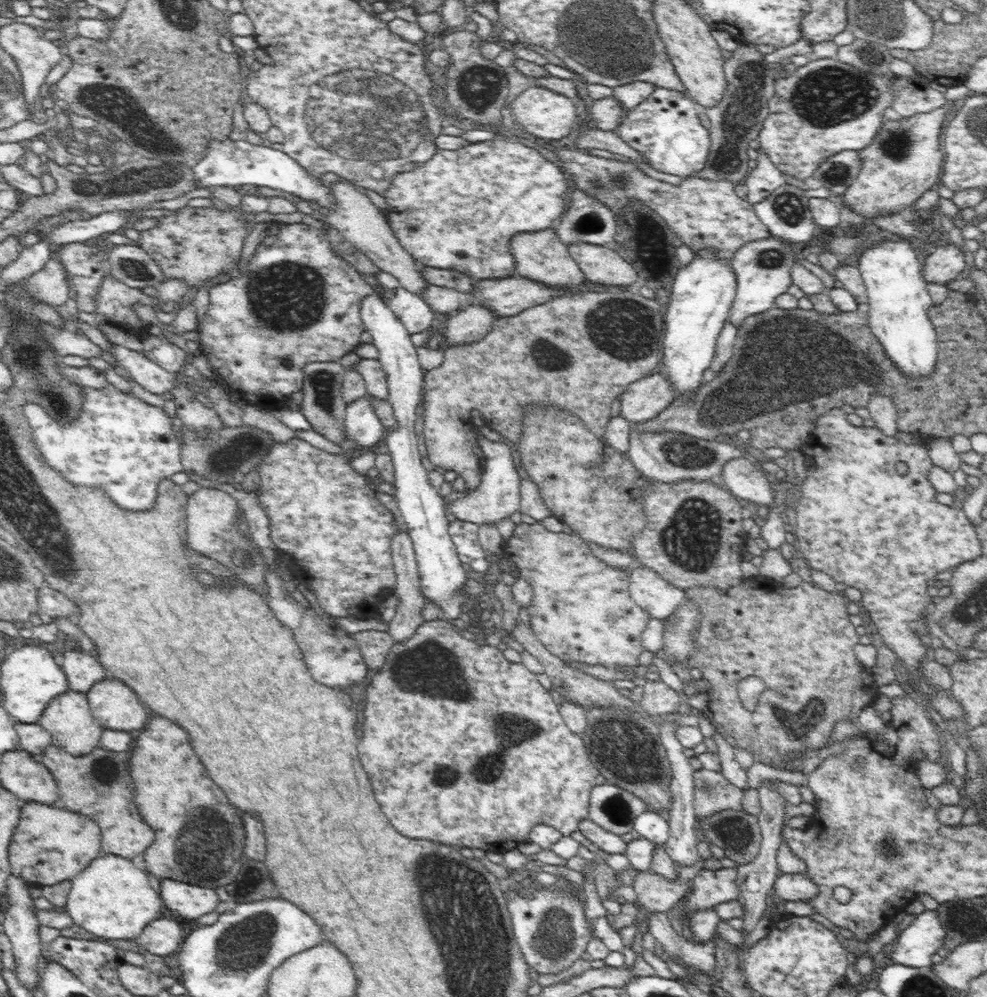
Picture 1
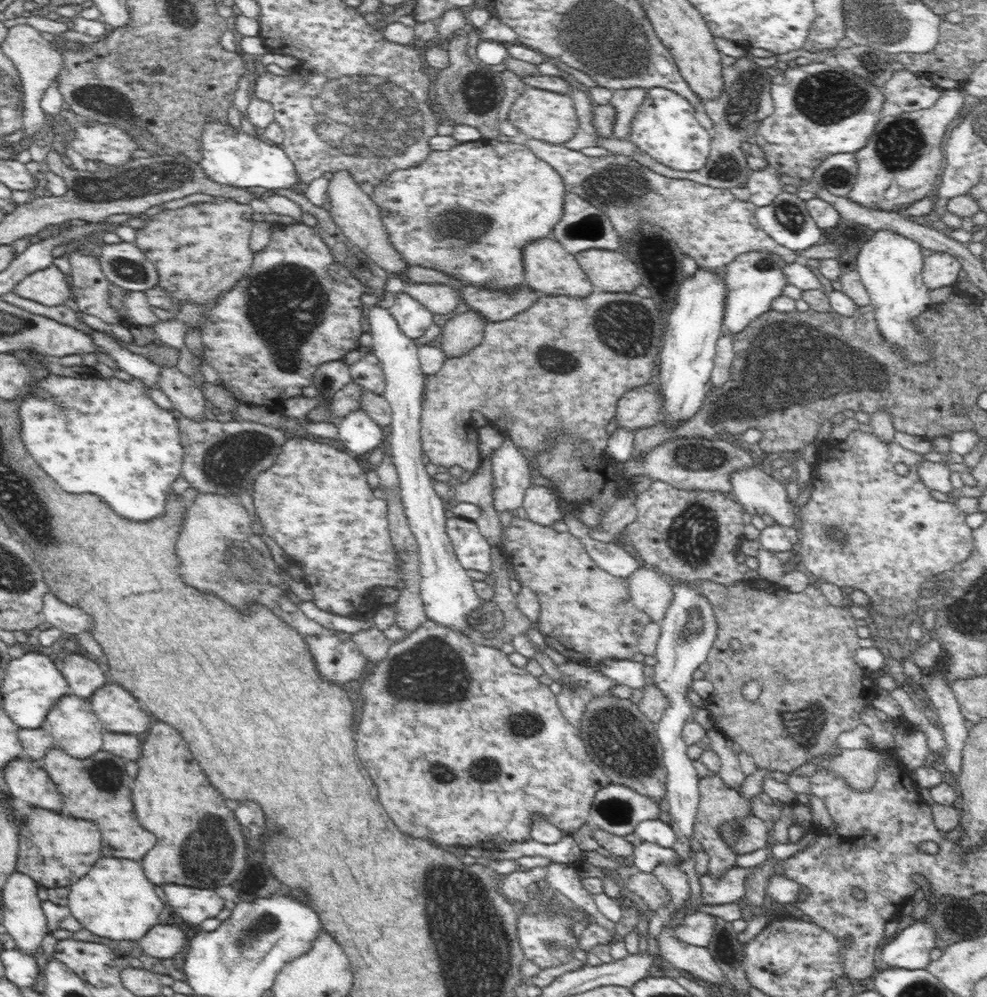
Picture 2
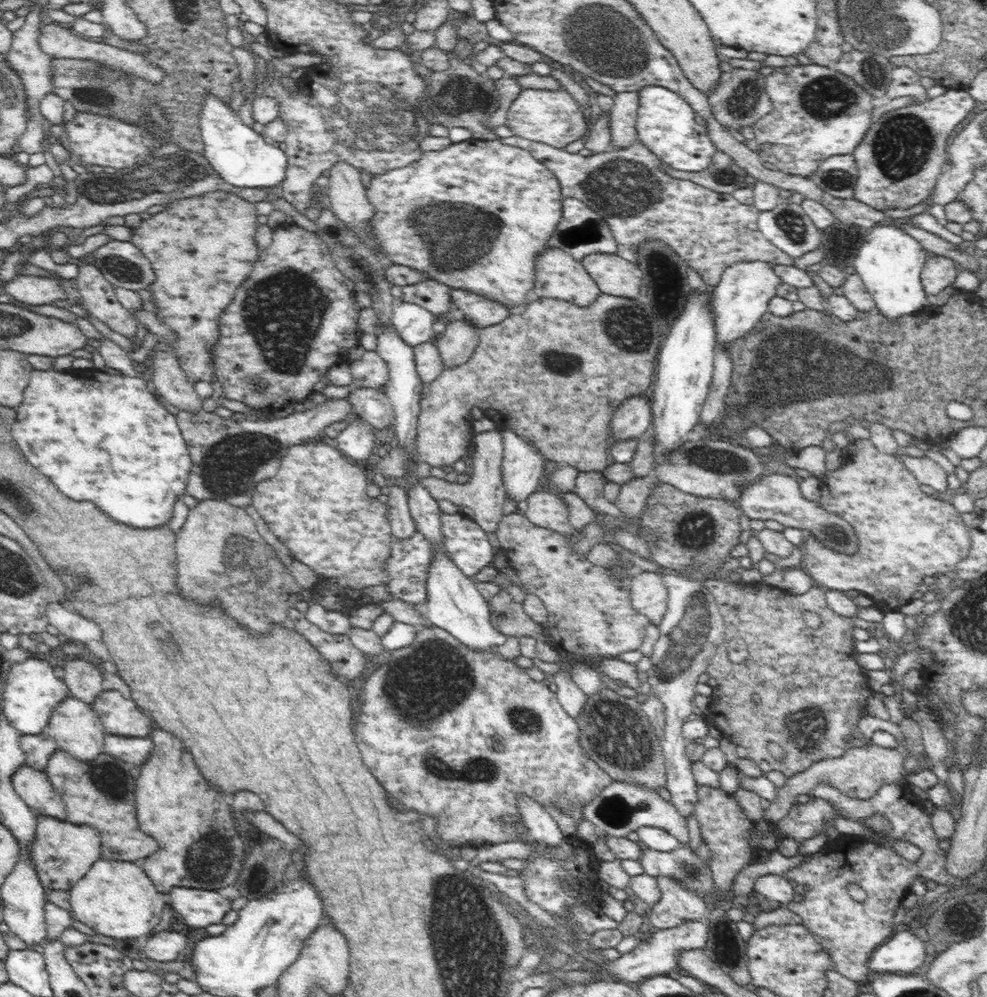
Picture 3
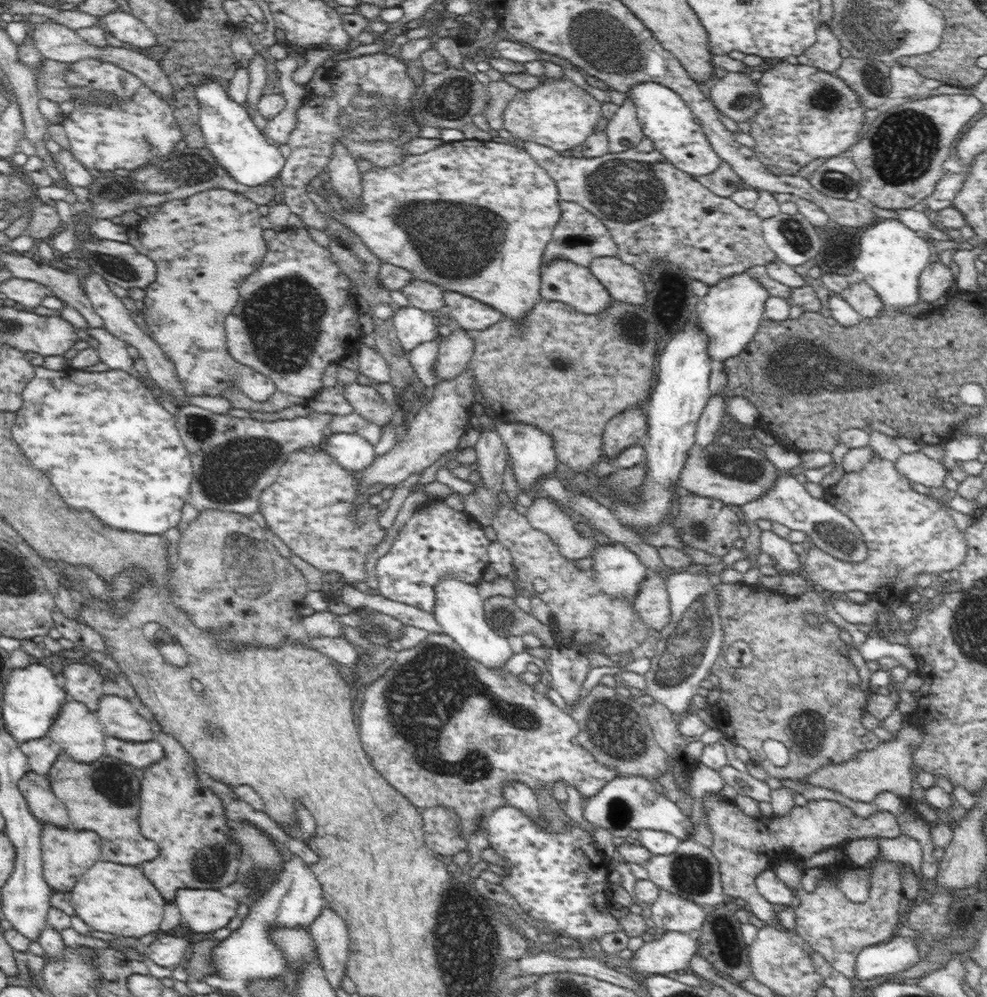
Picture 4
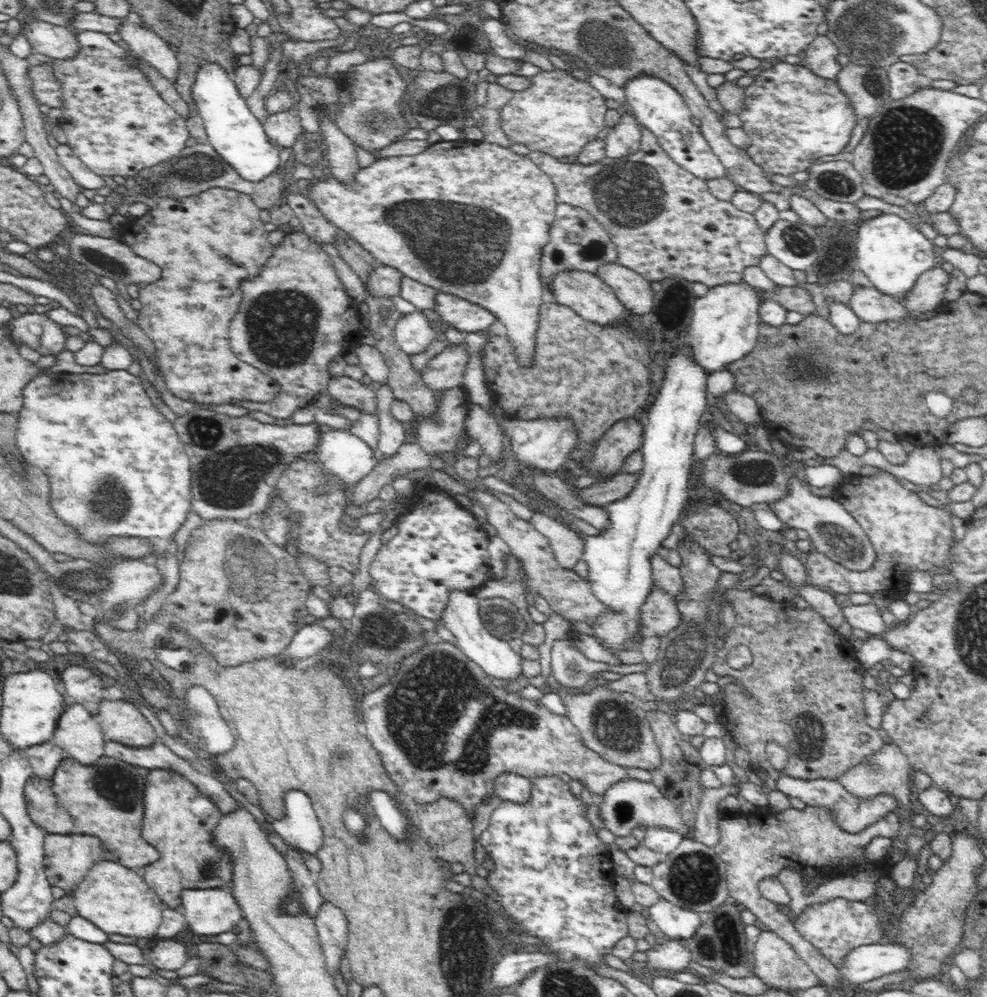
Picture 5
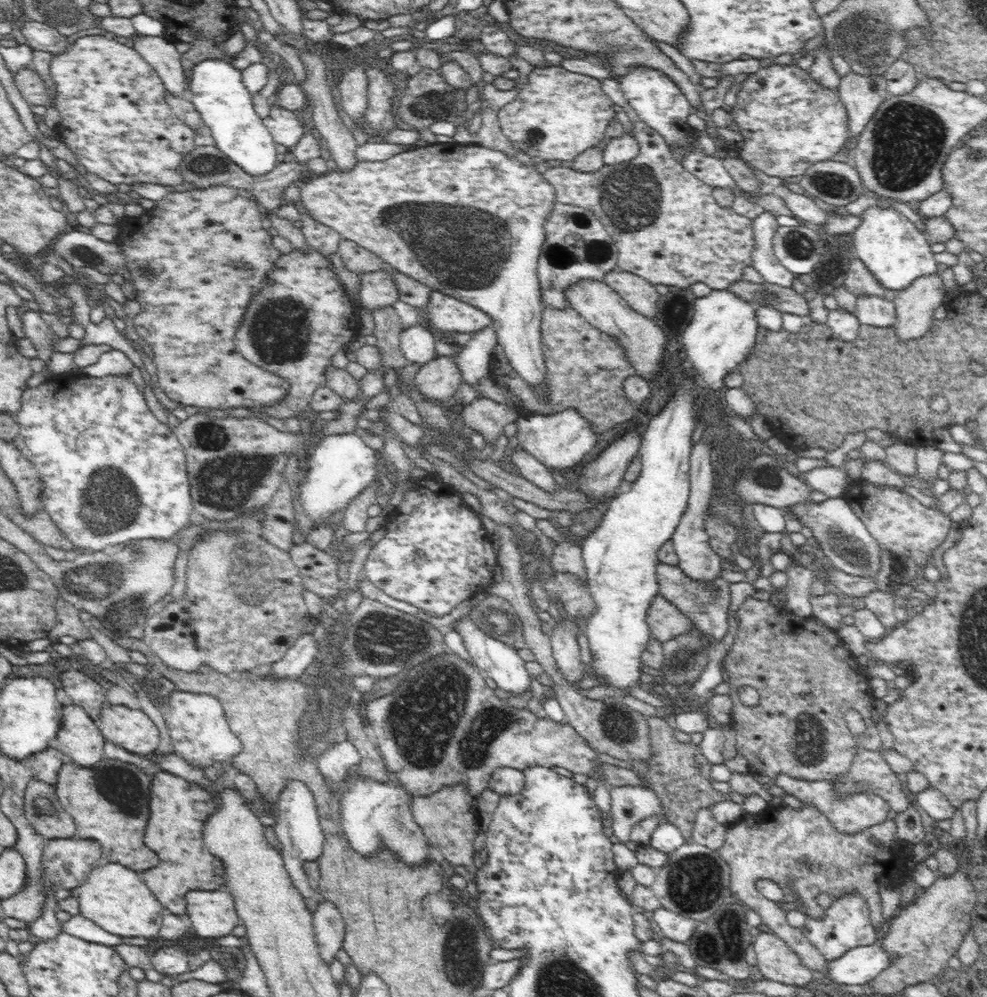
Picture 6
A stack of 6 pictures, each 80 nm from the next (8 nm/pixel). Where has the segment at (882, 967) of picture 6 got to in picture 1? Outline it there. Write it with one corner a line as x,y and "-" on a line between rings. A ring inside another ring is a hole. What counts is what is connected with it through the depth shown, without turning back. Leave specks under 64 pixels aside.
925,910
917,914
910,925
906,925
904,930
900,931
897,938
892,942
891,959
896,964
907,967
922,969
930,968
932,955
943,952
944,938
946,938
946,929
942,927
936,910

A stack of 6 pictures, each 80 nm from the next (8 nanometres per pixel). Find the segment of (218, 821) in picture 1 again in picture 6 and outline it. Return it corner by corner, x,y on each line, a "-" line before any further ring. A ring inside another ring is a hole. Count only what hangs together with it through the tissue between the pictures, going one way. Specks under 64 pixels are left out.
165,771
154,774
151,780
150,818
146,824
144,842
160,856
160,864
150,870
141,871
140,876
161,905
178,916
188,914
185,901
188,891
215,891
225,882
222,861
216,859
203,842
204,822
217,808
217,804
210,800
206,791
199,784
-
196,802
205,802
208,808
196,810

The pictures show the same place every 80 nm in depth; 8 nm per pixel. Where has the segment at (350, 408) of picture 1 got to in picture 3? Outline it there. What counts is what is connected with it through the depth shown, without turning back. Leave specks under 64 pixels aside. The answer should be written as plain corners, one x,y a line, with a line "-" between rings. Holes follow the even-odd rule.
362,418
356,419
338,433
335,438
336,449
344,458
356,465
374,453
377,447
374,443
376,442
376,431
368,421

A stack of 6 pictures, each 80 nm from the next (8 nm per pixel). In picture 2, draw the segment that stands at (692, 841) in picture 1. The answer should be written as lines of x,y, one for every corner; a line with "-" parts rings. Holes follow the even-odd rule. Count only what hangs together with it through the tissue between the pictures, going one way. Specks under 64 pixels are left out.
698,584
672,585
674,598
668,606
667,613
659,622
660,638
656,644
654,656
657,663
653,666
654,685
669,698
669,708
662,715
662,719
656,725
656,736
662,748
662,761
666,776
666,796
670,805
669,825
676,835
676,842
672,850
683,860
689,860
691,842
693,837
693,826
696,820
698,808
699,777
686,751
686,742
682,737
683,727
694,715
695,708
691,707
691,702
687,702
688,688
692,686
692,674
698,666
704,662
711,649
712,641
717,639
717,622
715,613
712,612
711,603
700,593

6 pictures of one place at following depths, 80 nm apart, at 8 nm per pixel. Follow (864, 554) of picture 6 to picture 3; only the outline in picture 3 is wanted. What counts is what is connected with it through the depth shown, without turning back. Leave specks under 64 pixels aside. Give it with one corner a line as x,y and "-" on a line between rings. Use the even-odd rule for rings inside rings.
778,473
759,476
758,482
746,483
741,488
740,500
736,505
750,520
777,520
788,528
809,530
822,545
836,553
851,555
858,550
854,528
848,521
824,511
824,507
818,506
818,502
806,500
795,476

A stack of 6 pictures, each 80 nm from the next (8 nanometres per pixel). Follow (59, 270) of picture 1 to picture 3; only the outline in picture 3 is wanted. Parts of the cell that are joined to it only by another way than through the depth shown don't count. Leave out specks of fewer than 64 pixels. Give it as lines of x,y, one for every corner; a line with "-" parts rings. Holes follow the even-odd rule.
16,275
12,281
5,284
3,294
30,305
52,304
59,300
68,300
63,285
55,276
39,278

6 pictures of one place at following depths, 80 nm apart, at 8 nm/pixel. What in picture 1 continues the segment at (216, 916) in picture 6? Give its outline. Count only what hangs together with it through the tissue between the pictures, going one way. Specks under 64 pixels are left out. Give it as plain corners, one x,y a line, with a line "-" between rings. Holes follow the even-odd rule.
168,878
159,881
159,895
166,910
174,910
178,916
198,920
204,914
214,911
220,902
214,889

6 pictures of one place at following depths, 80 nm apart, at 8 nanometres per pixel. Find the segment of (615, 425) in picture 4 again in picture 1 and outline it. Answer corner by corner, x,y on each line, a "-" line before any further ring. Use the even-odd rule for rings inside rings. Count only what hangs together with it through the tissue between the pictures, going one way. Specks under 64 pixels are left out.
664,374
646,375
626,387
620,396
620,414
631,424
654,418
675,400

